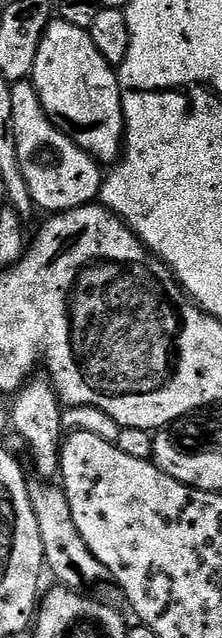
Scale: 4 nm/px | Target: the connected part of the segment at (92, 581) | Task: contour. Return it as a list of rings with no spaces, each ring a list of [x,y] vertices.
[[[52,483],[29,484],[28,494],[34,507],[34,515],[38,519],[38,531],[42,535],[44,563],[47,572],[56,576],[55,584],[75,593],[95,597],[109,603],[115,602],[118,589],[110,580],[106,567],[94,559],[90,547],[86,547],[86,539],[78,535],[78,527],[74,527],[74,515],[70,515],[70,503],[66,499],[63,488],[56,489]]]

